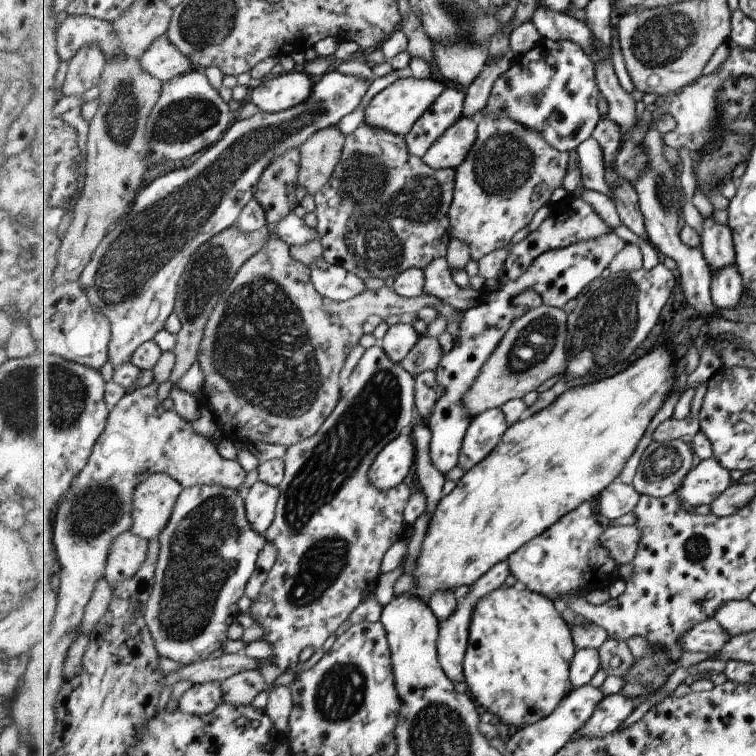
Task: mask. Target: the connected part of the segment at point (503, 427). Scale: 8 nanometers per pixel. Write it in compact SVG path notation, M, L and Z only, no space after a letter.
M501 407L486 410L473 417L464 438L459 468L466 472L483 462L501 442L509 427L507 416L503 414Z

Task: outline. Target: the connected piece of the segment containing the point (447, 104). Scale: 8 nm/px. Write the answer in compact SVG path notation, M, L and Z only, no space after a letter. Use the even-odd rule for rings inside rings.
M447 88L435 104L413 126L406 136L411 154L424 158L427 151L457 122L465 112L466 92Z

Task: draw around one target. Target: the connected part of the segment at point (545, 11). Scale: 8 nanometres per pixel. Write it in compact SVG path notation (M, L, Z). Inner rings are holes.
M541 2L533 14L532 21L536 24L539 34L544 40L576 41L581 48L585 49L585 52L588 52L595 68L597 68L599 60L611 58L611 46L599 41L583 20L573 18L564 12L551 10Z

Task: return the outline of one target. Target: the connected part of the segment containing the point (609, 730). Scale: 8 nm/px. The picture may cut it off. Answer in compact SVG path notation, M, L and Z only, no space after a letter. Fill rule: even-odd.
M620 692L607 695L592 718L575 738L605 738L621 729L621 724L633 714L635 704L631 698Z

